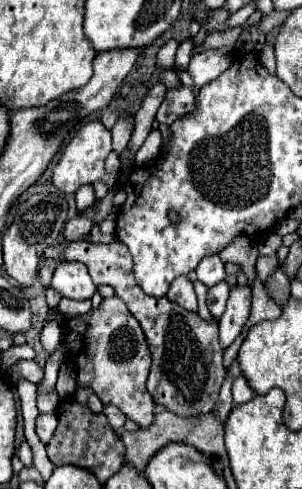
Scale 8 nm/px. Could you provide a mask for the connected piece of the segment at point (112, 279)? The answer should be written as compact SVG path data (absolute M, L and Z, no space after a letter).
M77 241L69 245L69 249L65 251L65 259L85 263L91 279L97 285L101 283L111 285L115 289L115 295L123 299L131 315L139 321L153 357L153 365L147 377L147 391L153 397L153 401L179 417L195 417L211 413L225 379L225 365L223 365L225 349L221 347L219 341L217 319L205 321L199 317L199 313L185 311L167 297L157 299L149 297L147 293L141 293L141 287L135 283L133 277L129 249L125 249L121 241L109 245Z

